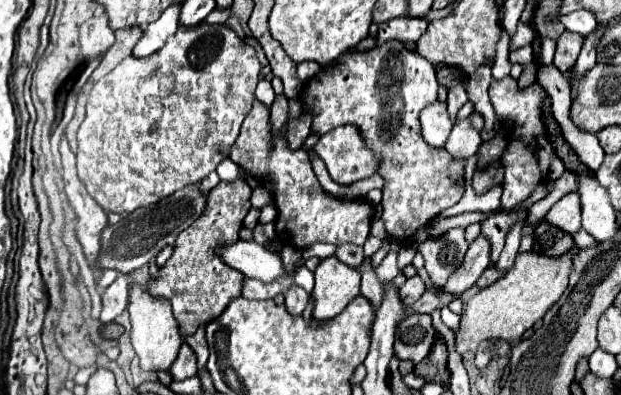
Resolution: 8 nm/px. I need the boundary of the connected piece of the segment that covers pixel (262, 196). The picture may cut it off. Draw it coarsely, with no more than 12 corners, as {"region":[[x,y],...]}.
{"region":[[263,185],[253,191],[251,203],[261,209],[273,203],[271,193]]}

